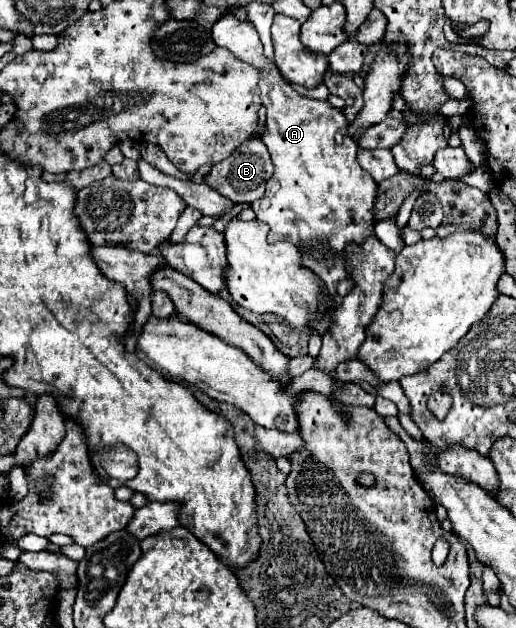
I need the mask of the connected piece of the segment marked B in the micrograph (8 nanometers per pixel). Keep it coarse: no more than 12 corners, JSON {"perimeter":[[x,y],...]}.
{"perimeter":[[262,140],[212,166],[204,184],[232,202],[264,196],[272,160]]}

